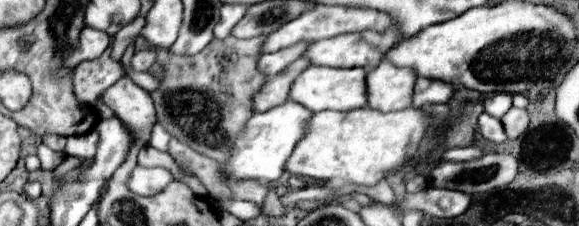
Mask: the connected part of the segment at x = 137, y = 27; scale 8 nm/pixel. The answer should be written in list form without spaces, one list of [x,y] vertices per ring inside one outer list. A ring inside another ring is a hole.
[[[138,17],[136,21],[132,21],[130,25],[122,27],[116,35],[114,35],[114,41],[112,41],[112,57],[114,59],[122,59],[126,47],[138,39],[142,27],[146,25],[146,17]]]

